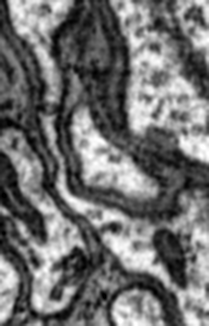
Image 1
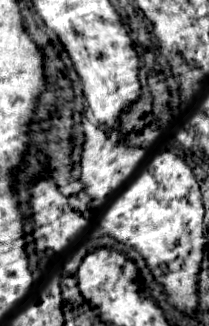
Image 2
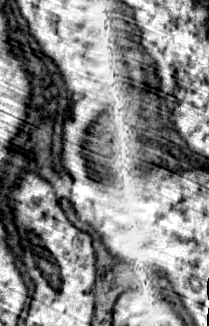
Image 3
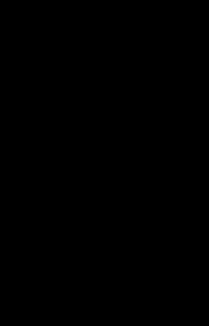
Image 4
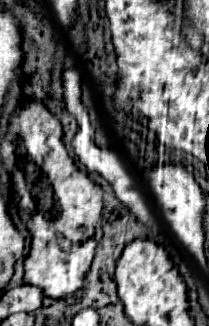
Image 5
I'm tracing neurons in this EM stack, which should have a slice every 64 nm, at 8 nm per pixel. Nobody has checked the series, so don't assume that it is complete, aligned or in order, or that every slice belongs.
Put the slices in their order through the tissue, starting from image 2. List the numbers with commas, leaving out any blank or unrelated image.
2, 3, 5, 1

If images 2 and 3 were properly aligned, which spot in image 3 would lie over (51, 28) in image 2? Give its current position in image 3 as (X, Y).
(50, 46)

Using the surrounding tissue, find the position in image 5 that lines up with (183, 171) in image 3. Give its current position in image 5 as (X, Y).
(154, 158)

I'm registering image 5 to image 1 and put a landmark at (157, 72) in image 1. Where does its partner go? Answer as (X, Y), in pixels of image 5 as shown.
(133, 58)

